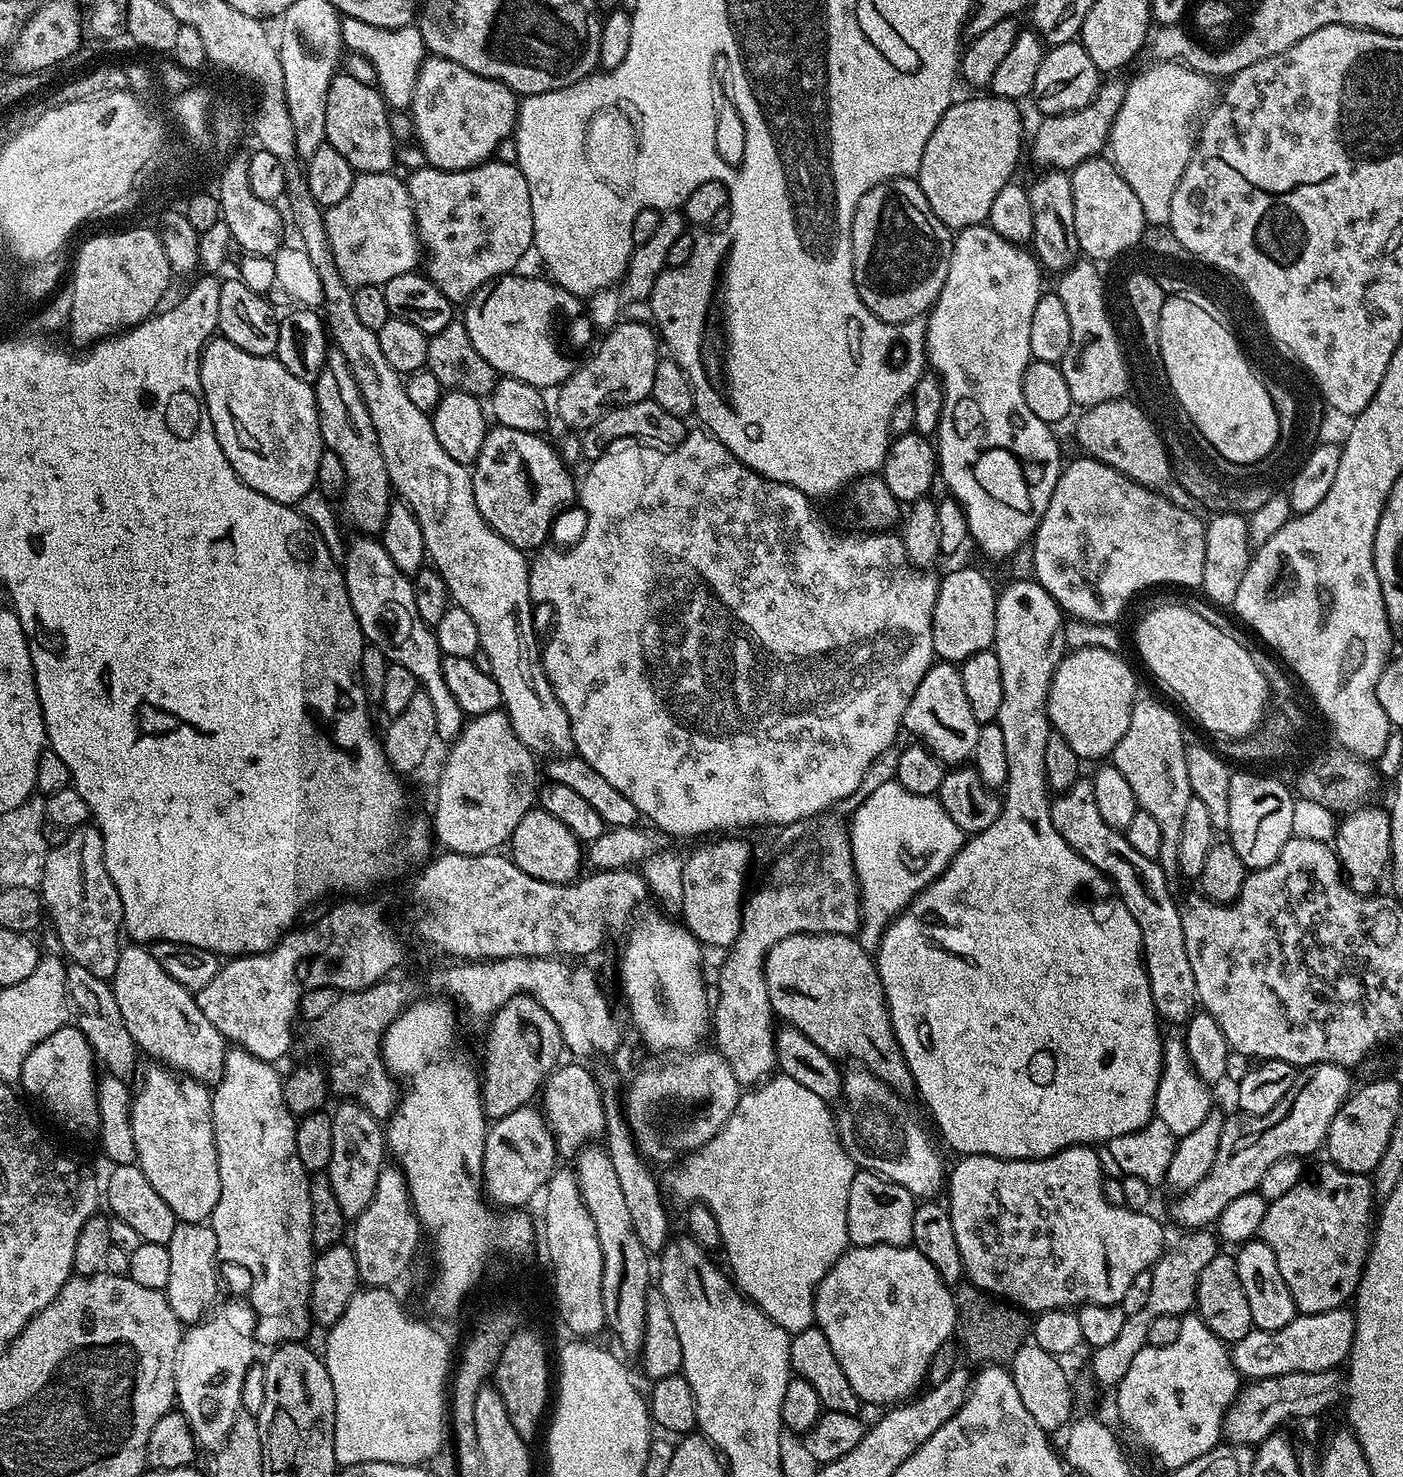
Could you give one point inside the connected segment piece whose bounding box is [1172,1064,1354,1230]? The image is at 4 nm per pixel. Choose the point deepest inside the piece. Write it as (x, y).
(1299, 1125)

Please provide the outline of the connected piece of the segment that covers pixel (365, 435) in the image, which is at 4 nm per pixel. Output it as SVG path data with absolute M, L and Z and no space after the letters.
M334 346L329 347L326 364L314 387L324 447L327 451L338 454L338 458L342 458L342 466L346 470L346 490L342 497L343 519L345 516L357 528L357 533L378 534L384 529L388 506L394 493L386 474L386 462L382 462L378 434L370 422L366 402L360 396L342 350Z

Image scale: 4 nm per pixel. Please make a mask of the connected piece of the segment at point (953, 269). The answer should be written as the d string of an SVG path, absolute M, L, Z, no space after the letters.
M987 223L961 228L955 233L946 282L926 316L926 360L944 387L942 418L934 443L938 476L966 514L968 535L988 556L1004 560L1033 539L1042 514L1054 494L1062 459L1053 425L1037 418L1022 394L1022 378L1032 360L1030 322L1042 291L1041 265L1027 247L1002 238Z

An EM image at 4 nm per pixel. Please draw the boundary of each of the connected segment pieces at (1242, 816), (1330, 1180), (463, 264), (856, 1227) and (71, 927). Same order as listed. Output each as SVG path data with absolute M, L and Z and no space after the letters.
M1232 772L1226 840L1238 850L1238 858L1242 858L1245 868L1265 868L1282 854L1282 846L1293 837L1295 805L1293 789L1287 783L1284 785L1280 780L1259 776L1256 772Z
M1331 1162L1323 1163L1309 1176L1307 1173L1293 1188L1286 1190L1282 1198L1269 1203L1258 1233L1258 1239L1274 1250L1274 1262L1278 1262L1282 1278L1286 1278L1286 1286L1290 1286L1296 1311L1300 1314L1322 1314L1326 1310L1342 1308L1355 1297L1374 1235L1371 1179L1365 1173L1347 1172Z
M493 158L466 170L442 170L441 168L433 168L431 166L423 167L418 169L412 177L407 177L406 183L408 185L408 193L412 199L412 209L416 215L416 235L422 245L423 251L426 253L426 264L428 260L426 275L436 283L438 290L442 290L442 294L446 294L446 298L452 301L453 305L460 306L468 301L486 282L490 282L498 276L515 273L519 269L516 267L519 266L520 259L527 252L531 253L533 251L534 214L530 210L530 186L526 186L526 178L522 174L522 170L515 163L509 162L509 164L503 164L500 158Z
M857 1171L857 1176L847 1181L850 1186L850 1198L846 1206L848 1219L849 1245L878 1246L889 1244L899 1248L911 1245L914 1210L917 1201L898 1182L890 1182L873 1172Z
M89 822L78 826L63 842L49 847L48 857L45 860L45 873L38 887L42 897L43 907L46 909L46 916L52 919L56 927L56 936L64 947L63 955L71 963L84 966L91 974L98 979L111 981L114 970L118 966L120 949L122 947L122 929L124 927L124 915L122 914L122 898L118 898L118 890L106 874L104 865L104 843L102 834L95 823Z

